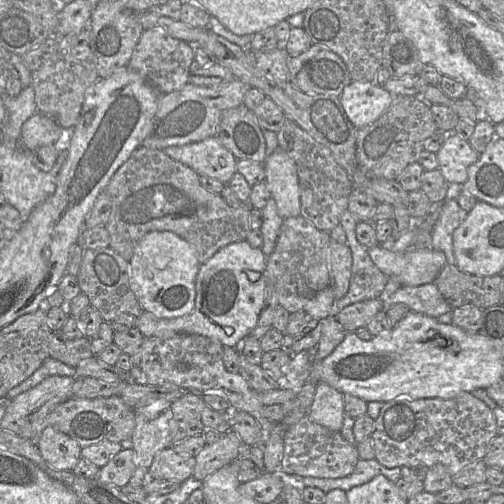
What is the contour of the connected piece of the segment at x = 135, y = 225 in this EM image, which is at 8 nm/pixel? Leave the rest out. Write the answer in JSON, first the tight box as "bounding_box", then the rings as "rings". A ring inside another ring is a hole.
{"bounding_box":[105,148,251,264],"rings":[[[137,148],[115,172],[105,191],[111,200],[111,212],[105,225],[110,237],[109,247],[128,261],[137,243],[151,231],[171,231],[186,240],[194,247],[200,264],[226,245],[245,240],[251,231],[249,205],[229,206],[220,195],[201,185],[199,175],[193,169],[169,157],[161,149]]]}

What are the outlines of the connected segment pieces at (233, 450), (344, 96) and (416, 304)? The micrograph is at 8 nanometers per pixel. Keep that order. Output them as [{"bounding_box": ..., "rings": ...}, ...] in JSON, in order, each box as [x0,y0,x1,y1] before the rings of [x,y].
[{"bounding_box":[192,430,241,482],"rings":[[[232,430],[224,433],[213,444],[206,444],[195,457],[192,476],[203,482],[222,467],[241,457],[241,445],[240,438]]]},{"bounding_box":[339,80,396,128],"rings":[[[353,80],[343,89],[339,98],[350,121],[361,128],[377,120],[396,96],[376,82]]]},{"bounding_box":[383,283,453,319],"rings":[[[434,283],[420,286],[401,285],[397,291],[388,297],[383,310],[386,311],[398,303],[406,304],[412,311],[436,319],[442,314],[453,310]]]}]

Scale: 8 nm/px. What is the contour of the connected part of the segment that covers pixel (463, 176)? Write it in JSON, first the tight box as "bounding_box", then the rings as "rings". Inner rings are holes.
{"bounding_box":[438,133,480,184],"rings":[[[453,133],[448,136],[438,152],[438,169],[449,184],[464,184],[468,178],[468,167],[480,157],[468,142]]]}

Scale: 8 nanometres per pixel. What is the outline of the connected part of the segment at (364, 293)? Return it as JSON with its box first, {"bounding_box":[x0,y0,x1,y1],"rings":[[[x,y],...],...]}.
{"bounding_box":[335,210,389,313],"rings":[[[346,210],[341,215],[339,224],[345,231],[347,238],[346,244],[349,246],[352,253],[352,269],[349,289],[341,299],[335,301],[335,313],[343,310],[345,307],[353,303],[379,298],[389,279],[389,277],[383,273],[371,260],[368,254],[368,247],[358,242],[355,233],[357,223],[358,221],[349,211]]]}

